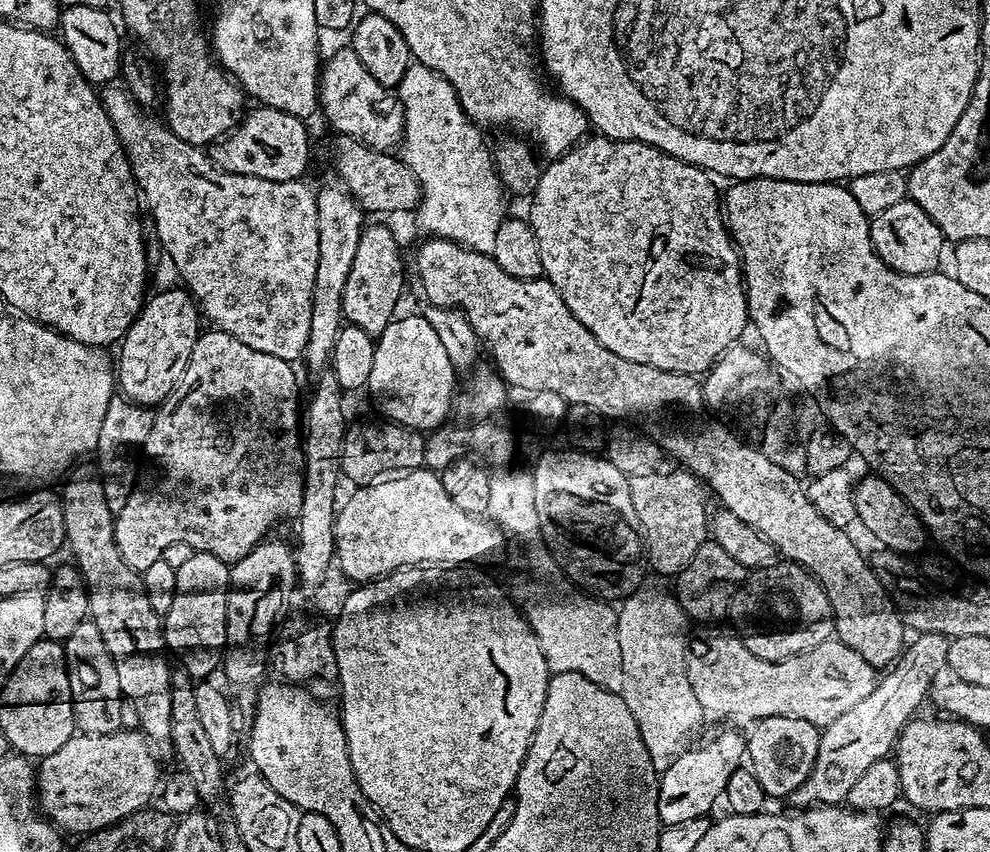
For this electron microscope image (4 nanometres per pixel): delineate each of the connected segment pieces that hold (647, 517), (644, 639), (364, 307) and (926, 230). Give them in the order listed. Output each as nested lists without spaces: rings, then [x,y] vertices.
[[[644,470],[633,475],[630,479],[630,496],[636,511],[635,519],[642,529],[642,539],[646,549],[646,560],[660,572],[678,574],[698,554],[704,541],[710,536],[710,507],[704,497],[705,485],[694,472],[679,470],[680,472],[656,472],[660,470]]]
[[[641,586],[619,605],[616,621],[618,622],[618,640],[622,646],[622,690],[626,706],[630,706],[630,714],[634,714],[634,722],[638,722],[638,730],[642,734],[642,742],[651,754],[653,761],[667,761],[681,751],[684,739],[695,728],[702,717],[702,709],[694,694],[694,686],[688,677],[688,649],[686,640],[680,637],[684,628],[685,613],[680,601],[671,591],[663,592],[660,588]]]
[[[365,223],[358,251],[350,266],[350,278],[344,291],[344,318],[349,324],[357,324],[373,338],[382,334],[397,315],[400,295],[404,292],[404,256],[396,236],[384,224]]]
[[[906,198],[890,206],[890,210],[882,210],[882,214],[871,217],[868,229],[878,258],[882,258],[882,262],[896,272],[913,276],[935,272],[941,267],[940,251],[946,247],[945,238],[930,214],[926,214],[926,210],[922,210],[922,206],[913,200]]]

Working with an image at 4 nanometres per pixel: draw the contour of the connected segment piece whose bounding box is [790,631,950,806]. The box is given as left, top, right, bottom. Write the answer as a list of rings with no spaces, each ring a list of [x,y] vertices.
[[[937,632],[919,633],[916,641],[909,643],[890,670],[877,679],[874,690],[862,698],[855,706],[850,706],[846,714],[834,718],[820,733],[818,758],[814,758],[814,770],[810,778],[798,786],[791,794],[791,803],[796,806],[819,806],[821,804],[840,804],[858,782],[862,774],[874,762],[885,759],[895,749],[900,731],[917,715],[924,699],[933,691],[932,679],[940,668],[949,667],[949,637]]]

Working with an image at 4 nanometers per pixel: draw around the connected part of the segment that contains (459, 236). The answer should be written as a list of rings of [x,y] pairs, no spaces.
[[[410,66],[400,82],[398,99],[404,107],[404,139],[398,145],[398,155],[420,183],[420,203],[414,209],[417,226],[429,237],[441,236],[464,244],[476,252],[491,254],[498,235],[498,226],[502,226],[506,218],[506,189],[500,183],[493,153],[490,148],[488,152],[487,146],[484,145],[484,136],[480,133],[483,131],[473,124],[462,110],[454,86],[450,86],[446,78],[429,68]]]

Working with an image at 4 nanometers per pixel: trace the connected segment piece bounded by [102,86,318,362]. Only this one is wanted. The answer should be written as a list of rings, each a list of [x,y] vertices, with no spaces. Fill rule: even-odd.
[[[108,86],[103,89],[102,92],[102,103],[104,109],[108,112],[108,117],[110,118],[112,125],[114,126],[116,133],[118,134],[120,141],[124,144],[124,152],[128,156],[129,162],[132,164],[132,172],[136,176],[136,182],[139,191],[142,193],[143,199],[152,207],[152,220],[156,223],[156,232],[154,232],[155,239],[159,240],[163,251],[168,252],[172,255],[172,260],[176,263],[176,268],[178,271],[184,275],[183,283],[186,285],[189,292],[196,297],[199,307],[202,309],[203,315],[208,316],[213,320],[215,327],[222,332],[229,332],[230,335],[236,336],[239,340],[246,340],[250,346],[254,346],[256,350],[262,350],[268,354],[274,354],[278,358],[287,360],[289,362],[296,362],[303,357],[304,351],[306,350],[306,342],[310,338],[310,310],[312,309],[312,303],[314,302],[314,278],[318,274],[318,206],[316,205],[316,192],[313,189],[308,189],[304,185],[305,181],[303,179],[298,180],[287,180],[286,182],[274,182],[273,180],[267,180],[266,178],[254,178],[253,176],[247,176],[246,174],[234,174],[233,172],[227,172],[226,170],[218,167],[216,163],[213,162],[211,155],[203,147],[197,146],[195,144],[188,144],[182,138],[178,138],[178,134],[174,134],[171,128],[168,127],[167,123],[163,119],[160,120],[156,116],[151,116],[148,110],[145,110],[140,101],[132,95],[131,91],[127,87],[121,86],[121,88],[112,88],[116,86]]]

